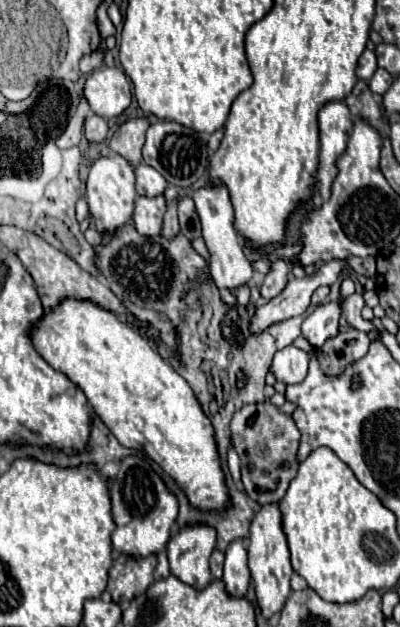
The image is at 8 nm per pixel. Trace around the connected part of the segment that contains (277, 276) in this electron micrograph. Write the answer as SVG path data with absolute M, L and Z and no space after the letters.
M276 260L272 264L272 270L266 274L266 280L260 286L260 294L266 302L270 302L270 298L278 296L284 288L286 288L286 278L288 278L288 270L290 266L284 260Z

